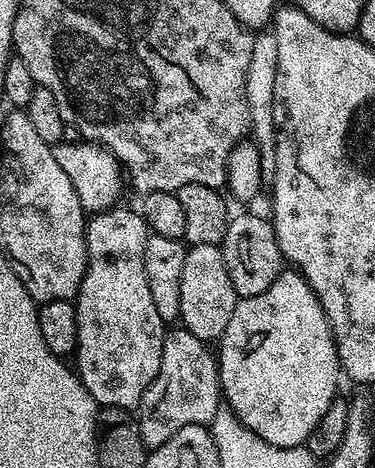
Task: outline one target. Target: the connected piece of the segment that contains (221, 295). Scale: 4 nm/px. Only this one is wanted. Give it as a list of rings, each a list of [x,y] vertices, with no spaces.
[[[193,245],[188,249],[186,263],[182,267],[181,298],[179,324],[188,329],[190,335],[198,335],[198,339],[219,342],[226,331],[226,323],[230,323],[230,315],[234,315],[238,300],[219,245]]]

